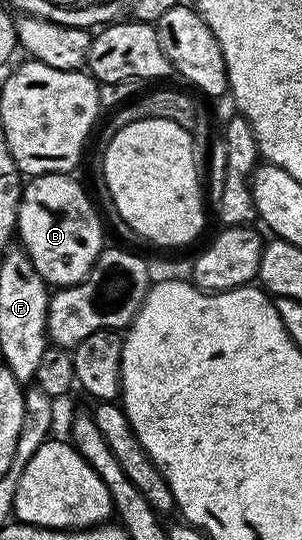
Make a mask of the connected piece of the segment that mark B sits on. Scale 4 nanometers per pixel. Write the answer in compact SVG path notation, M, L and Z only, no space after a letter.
M47 173L33 177L20 196L16 220L19 244L34 263L38 275L52 287L71 287L86 279L98 255L106 247L100 217L88 193L66 173Z

